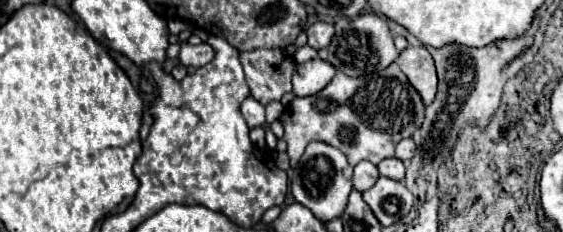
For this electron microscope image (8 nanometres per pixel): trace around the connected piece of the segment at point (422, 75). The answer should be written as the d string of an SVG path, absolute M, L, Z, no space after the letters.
M407 47L401 51L397 65L407 75L409 83L417 89L425 105L431 105L437 95L437 73L431 53L425 47Z

